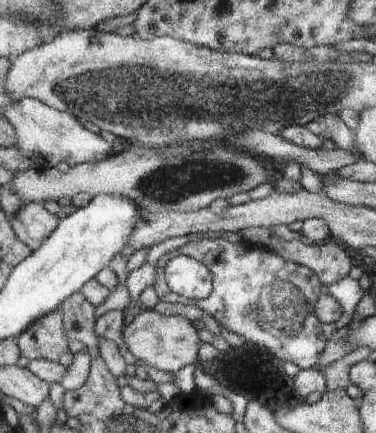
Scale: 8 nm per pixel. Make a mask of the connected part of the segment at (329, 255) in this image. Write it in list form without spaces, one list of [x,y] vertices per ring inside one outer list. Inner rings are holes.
[[[273,236],[265,245],[284,259],[310,268],[321,284],[328,287],[349,275],[353,267],[345,249],[334,244],[331,238],[324,244],[307,246],[302,241],[286,241]]]

